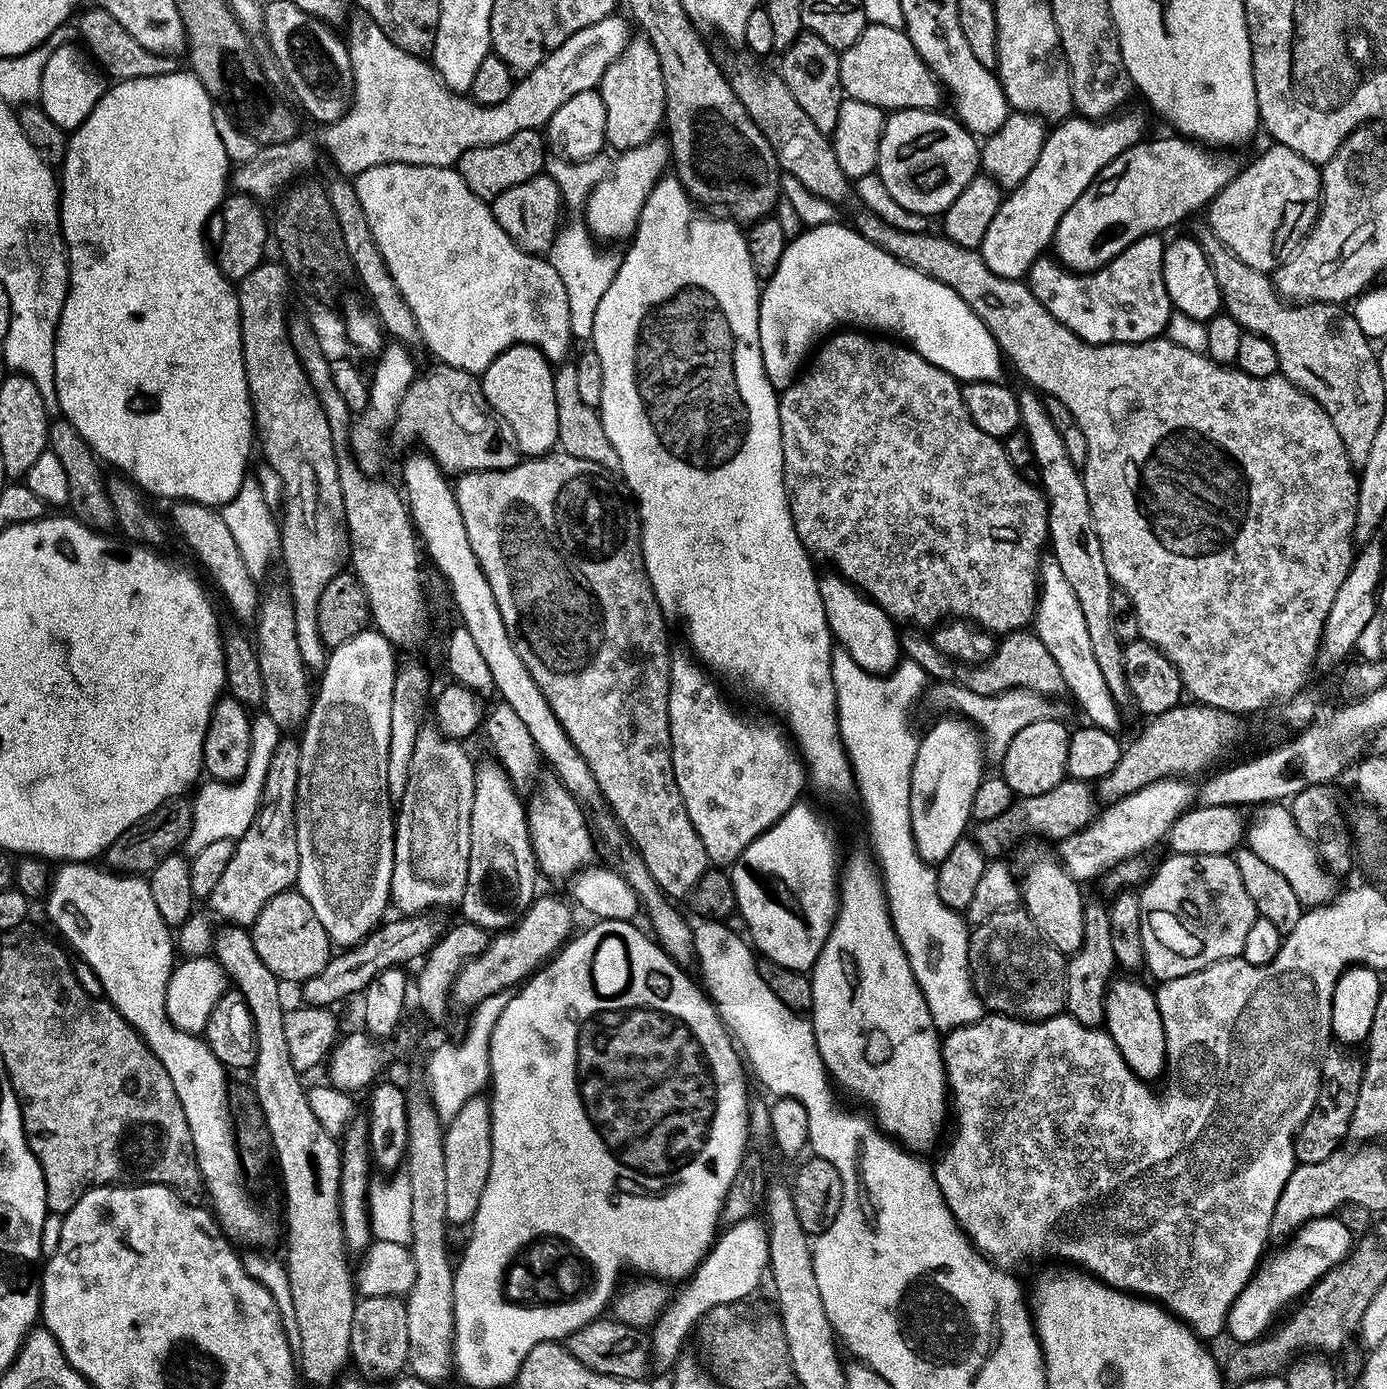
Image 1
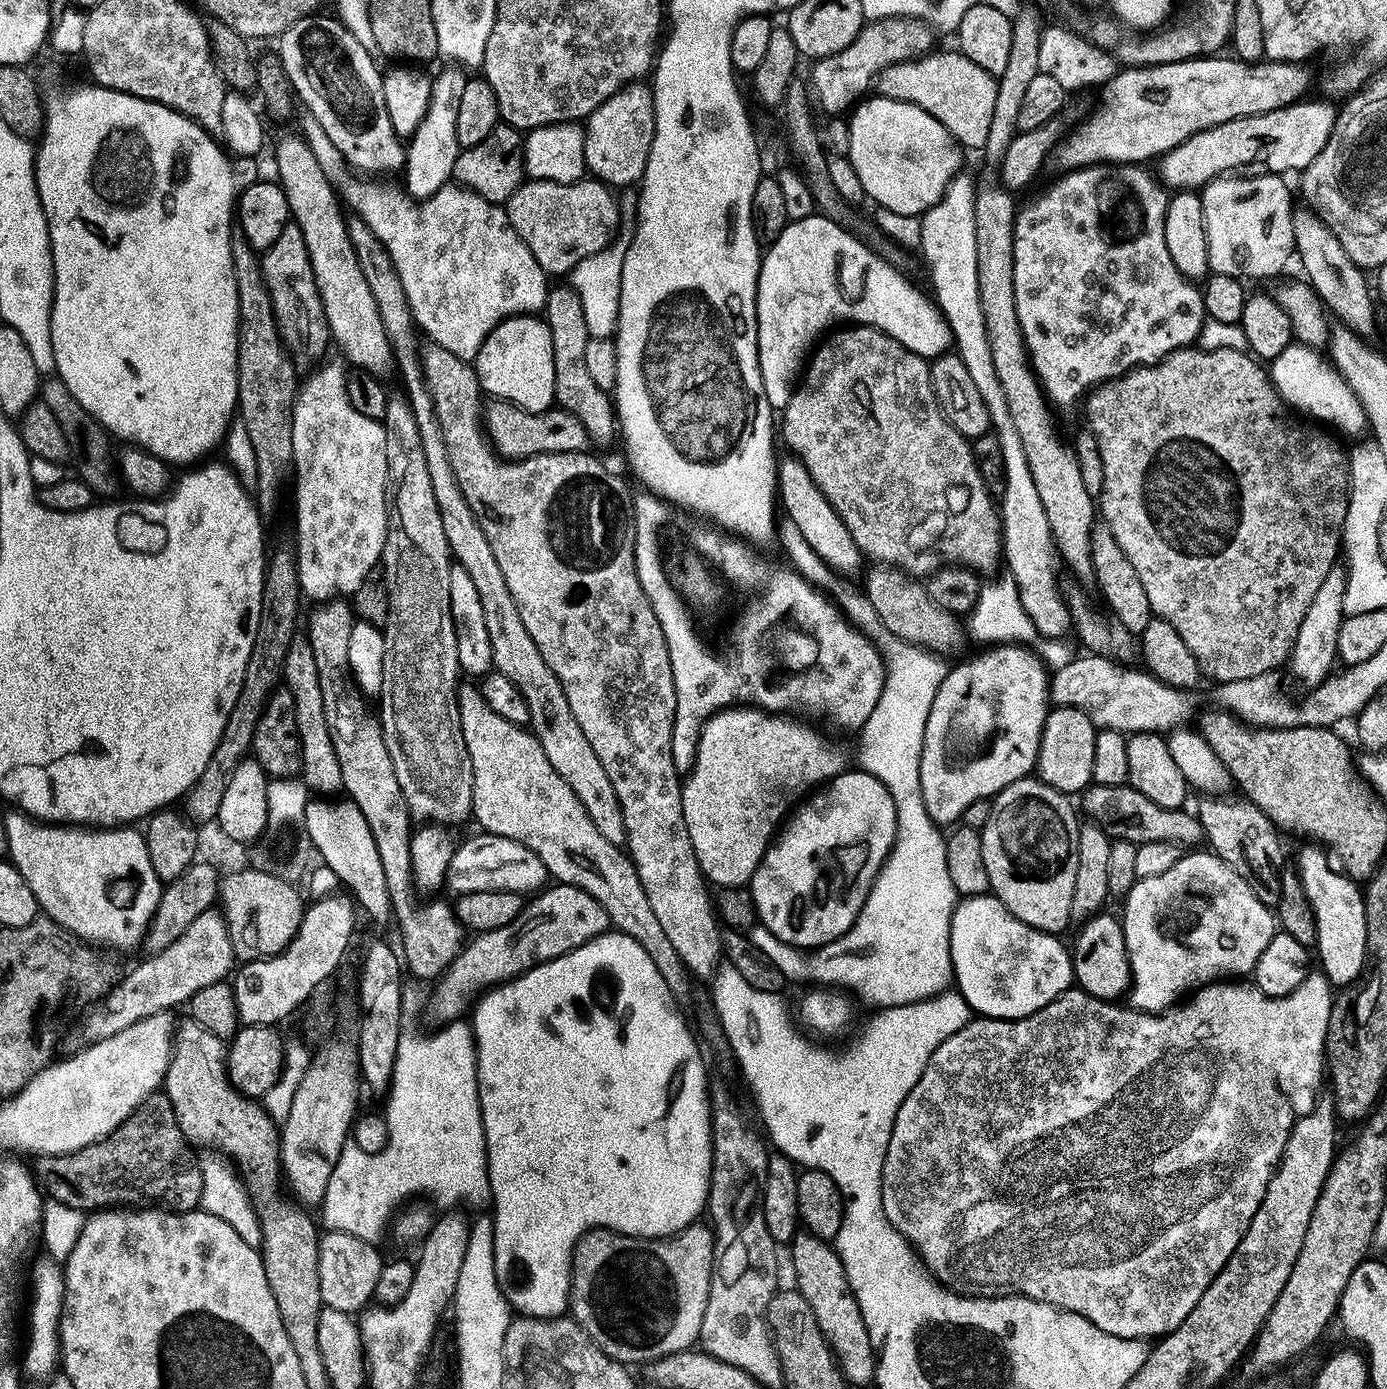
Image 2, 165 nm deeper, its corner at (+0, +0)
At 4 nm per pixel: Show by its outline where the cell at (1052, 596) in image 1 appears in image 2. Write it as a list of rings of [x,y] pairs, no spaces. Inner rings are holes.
[[[956,175],[937,204],[919,217],[922,230],[919,251],[924,252],[924,260],[932,271],[932,288],[936,291],[934,300],[952,332],[955,351],[962,358],[966,370],[970,370],[970,378],[973,379],[978,394],[982,394],[982,402],[986,402],[986,410],[990,410],[994,435],[1002,446],[1002,462],[1006,462],[1006,490],[1003,496],[999,497],[998,511],[1002,521],[1003,561],[1006,564],[1008,562],[1009,570],[1007,571],[1020,592],[1021,604],[1026,614],[1033,620],[1039,635],[1044,638],[1064,638],[1073,627],[1073,622],[1072,614],[1068,611],[1065,593],[1063,591],[1060,593],[1060,584],[1056,581],[1058,551],[1055,542],[1052,541],[1050,522],[1046,522],[1046,510],[1042,510],[1042,498],[1038,498],[1038,489],[1034,487],[1034,474],[1030,474],[1026,452],[1022,450],[1022,438],[1018,438],[1014,418],[1010,418],[1010,406],[1006,406],[1006,394],[1002,394],[1002,382],[998,382],[998,374],[994,370],[994,358],[990,358],[990,338],[986,334],[982,302],[978,296],[978,249],[974,246],[976,189],[973,177],[964,175]]]

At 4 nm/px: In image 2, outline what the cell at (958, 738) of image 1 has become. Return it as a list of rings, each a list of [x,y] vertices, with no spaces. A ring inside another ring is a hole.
[[[1001,643],[999,646],[989,647],[987,650],[989,652],[984,652],[981,656],[976,656],[973,660],[958,665],[957,668],[955,666],[949,667],[946,678],[938,686],[938,694],[934,694],[934,702],[930,706],[930,718],[926,718],[926,734],[922,742],[922,758],[920,759],[920,785],[922,786],[922,802],[926,808],[926,814],[937,826],[952,823],[955,825],[963,817],[966,806],[970,806],[970,802],[987,800],[1001,792],[1006,786],[1025,779],[1036,768],[1036,760],[1039,758],[1044,721],[1050,711],[1050,672],[1039,655],[1035,651],[1027,652],[1029,650],[1027,647],[1017,646],[1015,643]]]

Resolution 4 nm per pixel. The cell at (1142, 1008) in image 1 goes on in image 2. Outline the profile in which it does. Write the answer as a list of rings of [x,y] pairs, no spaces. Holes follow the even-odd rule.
[[[1101,910],[1090,919],[1079,925],[1080,933],[1076,941],[1070,944],[1072,957],[1072,974],[1075,983],[1084,992],[1089,992],[1102,1002],[1113,1002],[1120,995],[1129,991],[1132,982],[1132,971],[1128,961],[1128,951],[1124,941],[1124,925],[1108,913]]]

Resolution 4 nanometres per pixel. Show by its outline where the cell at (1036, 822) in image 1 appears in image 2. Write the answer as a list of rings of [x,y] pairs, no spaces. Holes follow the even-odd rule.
[[[1092,784],[1082,792],[1084,798],[1084,812],[1091,823],[1097,824],[1107,836],[1112,840],[1128,840],[1131,844],[1141,845],[1150,842],[1170,842],[1181,846],[1196,846],[1204,840],[1204,827],[1200,825],[1199,815],[1188,813],[1184,808],[1163,808],[1158,806],[1158,802],[1150,802],[1146,794],[1142,794],[1138,789],[1128,784],[1119,784],[1118,786],[1102,786],[1101,784]]]

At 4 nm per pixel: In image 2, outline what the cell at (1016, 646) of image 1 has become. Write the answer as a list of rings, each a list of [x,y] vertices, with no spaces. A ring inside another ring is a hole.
[[[872,566],[864,580],[864,588],[866,598],[870,606],[874,606],[874,614],[878,614],[882,626],[886,626],[886,630],[890,630],[890,634],[899,640],[937,654],[945,654],[959,646],[960,624],[956,621],[959,620],[957,613],[942,610],[942,606],[930,598],[927,587],[919,579],[891,566]]]

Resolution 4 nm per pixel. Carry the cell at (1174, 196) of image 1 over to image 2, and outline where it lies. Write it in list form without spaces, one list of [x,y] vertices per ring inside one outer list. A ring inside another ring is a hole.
[[[1301,99],[1285,108],[1222,122],[1202,130],[1159,157],[1159,179],[1168,190],[1202,190],[1217,176],[1235,173],[1243,164],[1268,163],[1272,174],[1299,173],[1322,154],[1336,126],[1337,105],[1324,100]]]

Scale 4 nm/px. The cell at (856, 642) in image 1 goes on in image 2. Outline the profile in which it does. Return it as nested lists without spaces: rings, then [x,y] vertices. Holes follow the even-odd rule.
[[[788,454],[777,463],[776,478],[778,481],[778,504],[781,509],[786,511],[787,519],[798,526],[802,538],[810,544],[814,554],[822,559],[832,568],[832,571],[844,578],[852,578],[856,572],[856,567],[862,561],[862,553],[854,538],[850,538],[850,530],[846,530],[846,524],[838,518],[834,506],[826,502],[822,490],[810,478],[806,466],[795,456]]]

